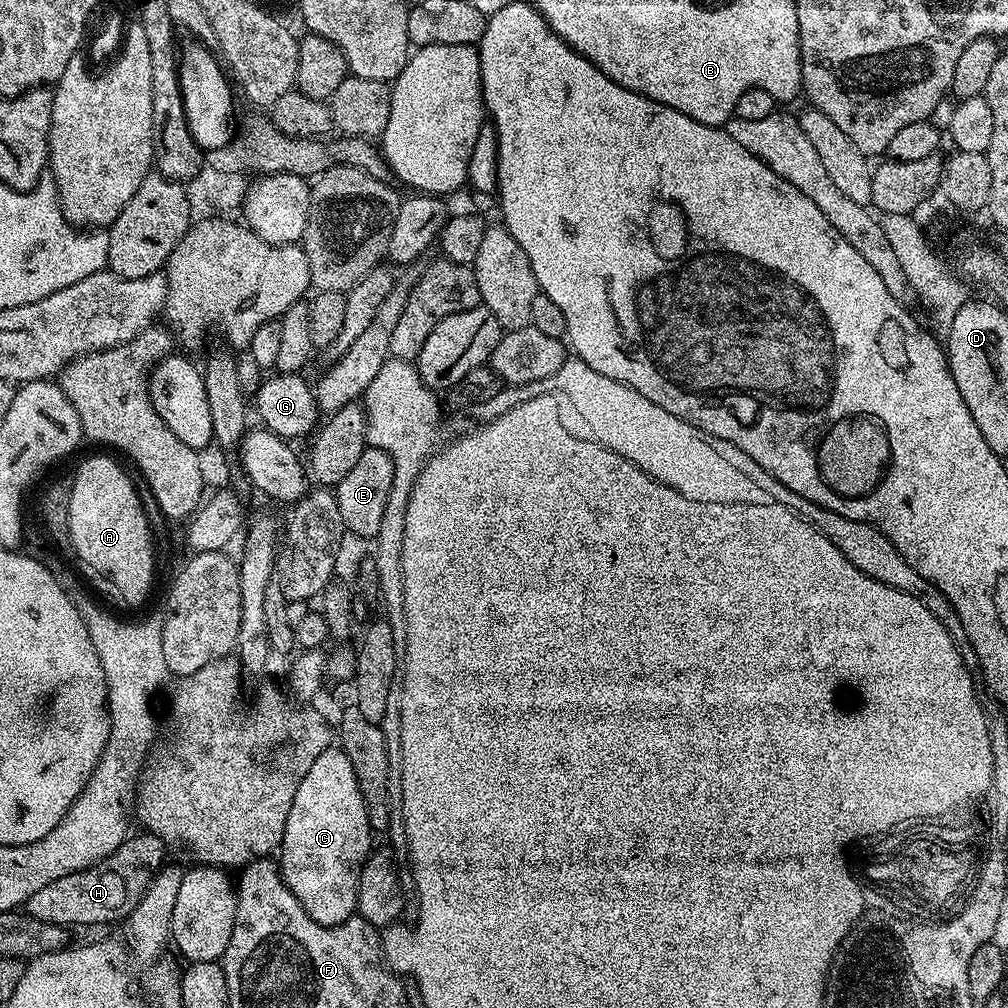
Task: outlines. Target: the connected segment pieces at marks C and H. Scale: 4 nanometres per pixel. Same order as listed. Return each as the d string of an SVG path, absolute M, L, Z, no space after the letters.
M333 746L314 758L306 778L294 794L290 818L286 818L284 841L278 849L280 873L286 886L302 902L306 914L322 926L346 922L357 911L356 895L360 885L360 867L374 850L374 833L354 778L354 766L343 748Z
M141 831L139 835L129 835L122 842L122 846L118 846L118 850L114 850L94 866L90 866L86 870L78 870L74 874L66 874L66 878L58 878L55 882L49 882L48 885L42 886L42 890L30 894L26 912L39 922L63 926L71 926L70 924L112 924L115 920L117 922L127 920L128 915L136 909L138 902L144 897L145 890L152 884L156 873L165 863L166 845L164 841L159 840L152 832Z

